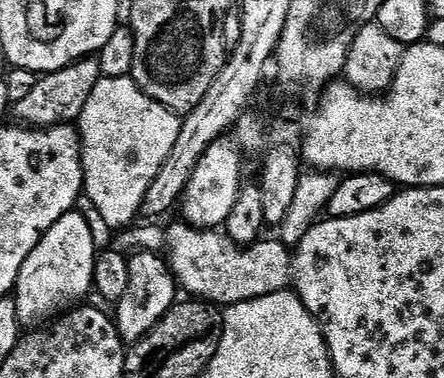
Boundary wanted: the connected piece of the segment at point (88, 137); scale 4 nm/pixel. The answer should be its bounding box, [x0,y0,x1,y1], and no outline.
[80,76,182,221]

